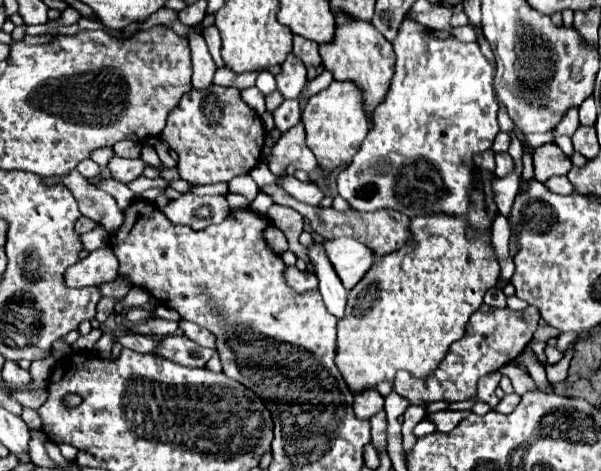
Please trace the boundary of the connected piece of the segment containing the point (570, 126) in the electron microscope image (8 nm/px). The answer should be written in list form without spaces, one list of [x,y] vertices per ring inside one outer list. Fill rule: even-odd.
[[[572,106],[562,116],[562,122],[552,130],[552,134],[554,134],[554,138],[558,138],[558,136],[572,136],[578,126],[580,126],[580,122],[578,122],[578,108]]]

